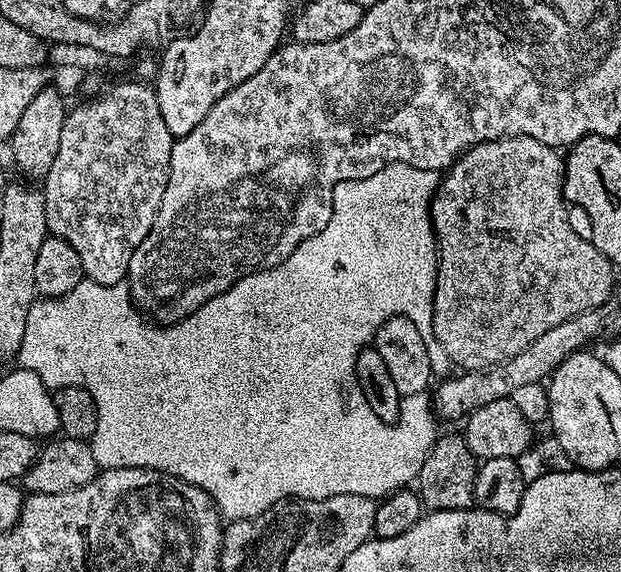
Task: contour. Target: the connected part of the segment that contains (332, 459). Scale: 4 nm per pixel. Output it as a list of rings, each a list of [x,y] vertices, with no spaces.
[[[384,163],[373,171],[366,179],[350,179],[349,181],[340,181],[334,187],[332,192],[332,210],[330,211],[330,223],[326,223],[326,227],[322,227],[322,231],[318,231],[318,235],[314,235],[310,239],[302,242],[293,253],[288,256],[282,263],[278,263],[273,269],[261,269],[251,273],[250,276],[244,277],[240,283],[227,289],[226,292],[220,293],[214,299],[210,299],[200,309],[190,314],[189,317],[184,317],[177,321],[175,325],[162,325],[153,323],[146,319],[145,314],[141,313],[132,303],[132,295],[128,291],[127,284],[121,283],[118,285],[103,285],[102,283],[94,283],[87,279],[80,281],[78,287],[74,287],[74,291],[70,291],[65,297],[45,297],[38,299],[30,307],[30,315],[26,319],[26,335],[22,339],[22,347],[19,349],[16,359],[17,362],[25,369],[34,371],[38,375],[38,379],[42,379],[42,383],[49,391],[55,391],[62,387],[70,387],[77,385],[86,391],[90,391],[90,395],[94,399],[94,403],[100,409],[101,414],[106,415],[106,429],[108,425],[108,437],[97,435],[92,438],[90,444],[92,446],[92,454],[96,460],[97,466],[101,470],[105,469],[125,469],[126,467],[134,467],[135,469],[157,469],[163,473],[174,475],[178,479],[182,479],[191,485],[197,485],[202,491],[206,491],[210,495],[210,499],[220,510],[221,518],[228,521],[241,521],[242,519],[250,519],[254,515],[262,515],[262,511],[266,511],[271,505],[276,505],[279,501],[317,501],[318,499],[326,499],[334,495],[362,495],[373,499],[383,499],[389,493],[394,493],[398,489],[411,486],[413,482],[419,478],[422,471],[422,463],[426,459],[426,455],[430,451],[430,447],[436,441],[438,436],[438,418],[432,408],[432,397],[427,392],[410,395],[409,397],[400,398],[400,414],[393,425],[388,425],[382,419],[378,419],[378,415],[374,415],[374,411],[370,411],[370,403],[366,403],[366,395],[362,395],[362,387],[358,387],[358,379],[356,378],[356,356],[352,353],[352,341],[363,341],[365,345],[375,338],[380,325],[386,323],[392,317],[420,317],[420,325],[428,325],[428,301],[434,303],[434,287],[436,286],[436,230],[432,224],[432,194],[440,188],[442,177],[437,170],[434,169],[419,169],[418,167],[410,167],[406,163]]]

